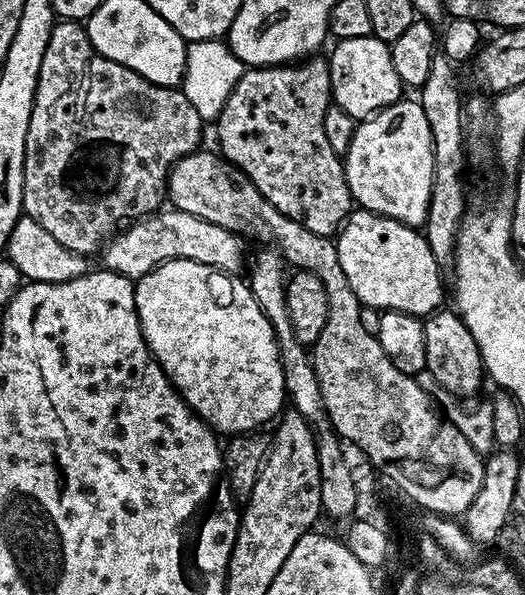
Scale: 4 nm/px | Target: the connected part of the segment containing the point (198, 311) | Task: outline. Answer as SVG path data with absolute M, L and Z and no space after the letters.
M166 260L159 267L139 277L135 285L135 305L139 311L139 325L151 355L163 367L163 372L166 373L168 379L174 384L175 389L178 390L187 405L194 410L204 424L210 426L219 434L222 434L222 432L227 432L226 434L242 434L262 429L264 427L262 424L269 423L271 419L272 423L284 411L285 401L288 399L283 363L279 357L279 342L275 338L273 326L257 302L257 298L251 293L250 283L246 279L239 279L243 278L236 278L230 272L213 270L201 262Z

